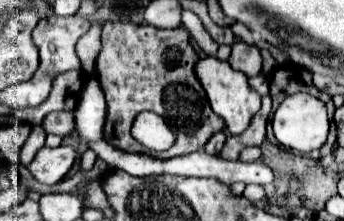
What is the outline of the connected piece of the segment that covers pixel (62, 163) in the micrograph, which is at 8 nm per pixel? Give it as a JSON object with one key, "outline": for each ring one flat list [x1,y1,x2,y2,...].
{"outline":[[70,146,40,148,27,169,42,184,58,184,76,160,76,150]]}

